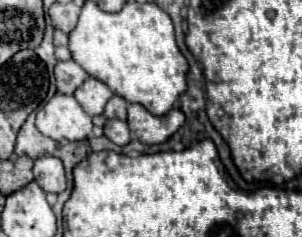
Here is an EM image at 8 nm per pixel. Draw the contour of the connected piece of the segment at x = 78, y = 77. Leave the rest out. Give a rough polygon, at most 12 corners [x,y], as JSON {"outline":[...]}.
{"outline":[[74,60],[56,64],[60,94],[72,96],[88,78]]}

